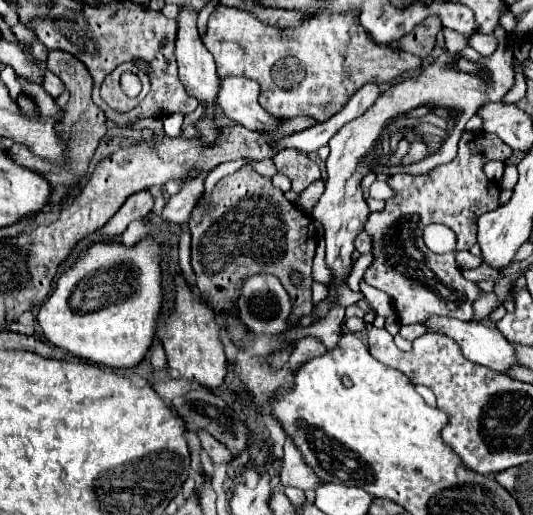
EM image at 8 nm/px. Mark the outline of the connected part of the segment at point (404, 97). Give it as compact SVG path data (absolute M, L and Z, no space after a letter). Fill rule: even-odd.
M498 25L494 31L494 36L498 41L498 47L496 52L488 58L480 56L476 50L472 48L464 48L460 52L460 56L464 56L466 60L470 62L476 62L480 64L486 72L484 74L466 74L466 72L460 72L456 66L450 64L450 60L456 60L456 56L444 52L440 54L432 64L424 66L416 76L412 78L406 78L398 84L394 84L392 88L388 88L386 92L380 94L380 98L374 102L374 106L368 108L368 112L364 112L360 118L354 118L352 122L344 124L336 134L334 138L330 140L330 156L326 160L326 168L328 168L328 180L326 180L326 192L322 194L322 198L318 200L318 204L312 208L312 216L314 220L318 220L324 228L326 228L326 264L328 268L334 272L334 282L330 286L330 296L328 300L324 300L320 306L318 306L318 312L314 310L314 314L318 316L326 316L328 308L330 308L330 300L332 296L338 296L338 302L342 306L350 306L350 304L356 304L364 298L363 294L356 294L348 288L346 284L346 274L352 266L352 260L350 260L350 254L354 252L354 238L356 234L364 228L368 216L370 216L370 208L366 203L362 194L362 188L360 188L360 182L362 178L370 172L386 172L386 174L400 174L400 172L406 172L406 174L426 174L426 170L432 170L444 162L450 162L454 156L456 156L456 148L458 148L458 140L460 140L460 134L464 130L464 124L480 110L480 106L488 104L488 102L498 102L502 100L502 96L514 86L514 68L512 68L512 58L514 58L514 52L512 52L512 44L506 36L504 29ZM430 106L440 106L440 108L448 108L450 110L450 118L454 120L452 124L448 124L446 128L442 126L432 126L432 116L428 112L428 118L424 116L424 120L418 118L420 110L430 110Z

